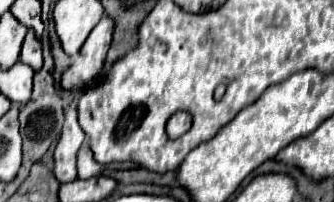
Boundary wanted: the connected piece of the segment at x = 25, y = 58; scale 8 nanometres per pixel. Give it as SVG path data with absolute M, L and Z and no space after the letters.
M27 32L25 40L23 40L23 48L21 48L21 62L25 62L27 66L31 66L33 70L39 70L43 66L43 58L41 58L41 42L35 36L35 32Z

